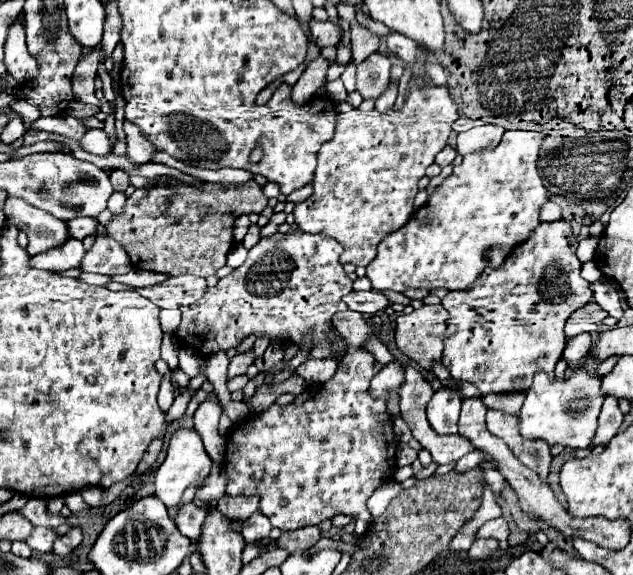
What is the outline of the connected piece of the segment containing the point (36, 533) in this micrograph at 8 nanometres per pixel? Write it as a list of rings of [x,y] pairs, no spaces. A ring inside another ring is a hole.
[[[37,526],[37,528],[33,528],[33,532],[25,540],[25,544],[29,544],[29,548],[35,550],[35,552],[49,552],[53,542],[55,542],[55,538],[57,538],[57,534],[51,528]]]

